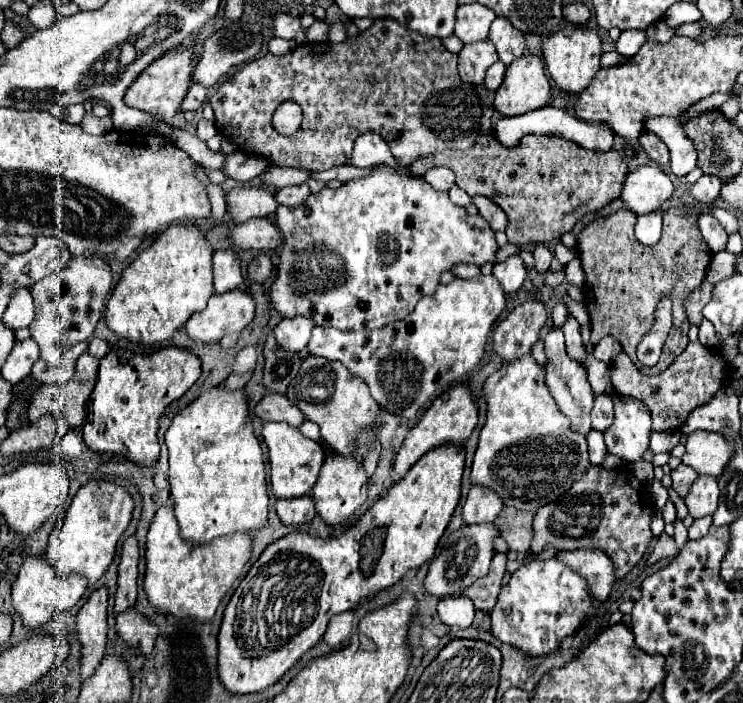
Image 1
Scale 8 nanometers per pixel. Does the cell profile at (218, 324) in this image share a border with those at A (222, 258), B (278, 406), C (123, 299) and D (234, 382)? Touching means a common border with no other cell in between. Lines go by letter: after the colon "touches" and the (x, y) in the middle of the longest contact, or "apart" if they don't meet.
A: touches (226, 291)
B: apart
C: touches (198, 310)
D: apart

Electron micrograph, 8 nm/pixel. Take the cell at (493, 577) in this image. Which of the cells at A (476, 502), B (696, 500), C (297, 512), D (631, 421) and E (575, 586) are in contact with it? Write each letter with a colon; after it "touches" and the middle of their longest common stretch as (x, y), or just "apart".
A: apart
B: apart
C: apart
D: apart
E: touches (497, 599)

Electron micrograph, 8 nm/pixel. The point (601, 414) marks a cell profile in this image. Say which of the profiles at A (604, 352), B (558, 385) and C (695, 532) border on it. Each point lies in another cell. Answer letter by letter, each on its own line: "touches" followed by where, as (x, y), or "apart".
A: apart
B: touches (590, 412)
C: apart

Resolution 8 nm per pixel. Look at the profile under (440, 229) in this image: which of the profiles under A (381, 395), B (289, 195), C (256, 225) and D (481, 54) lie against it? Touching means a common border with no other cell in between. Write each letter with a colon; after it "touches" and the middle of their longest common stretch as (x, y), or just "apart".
A: touches (382, 326)
B: touches (295, 206)
C: touches (280, 231)
D: apart

